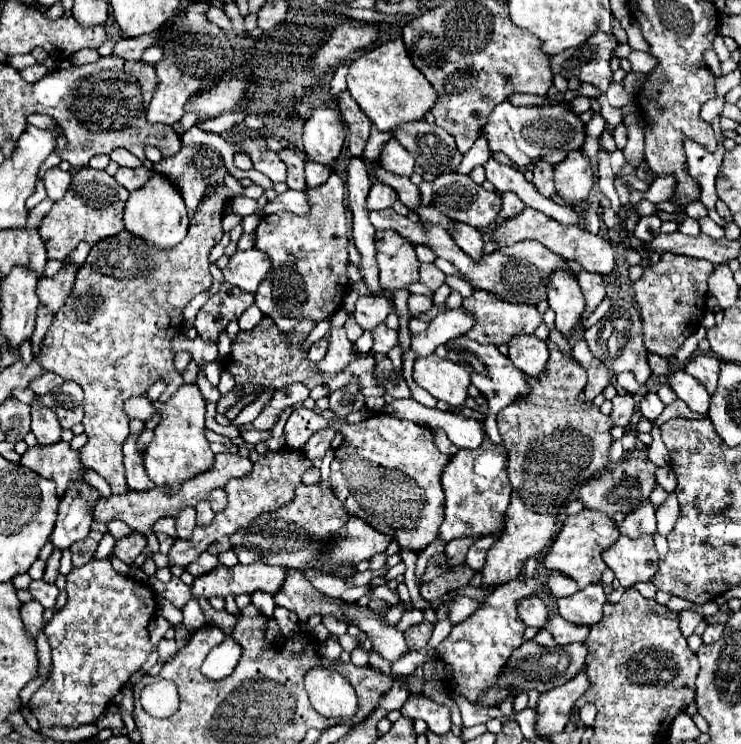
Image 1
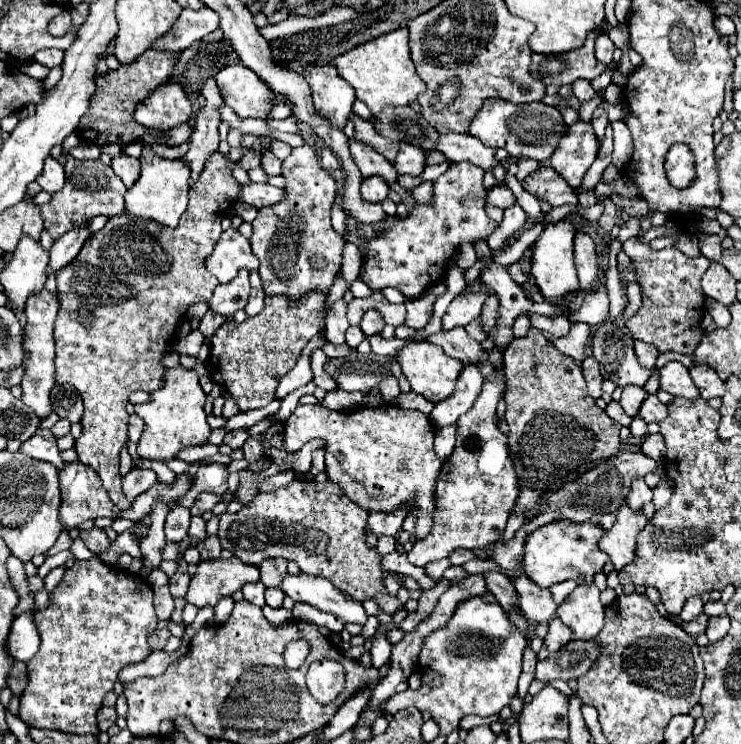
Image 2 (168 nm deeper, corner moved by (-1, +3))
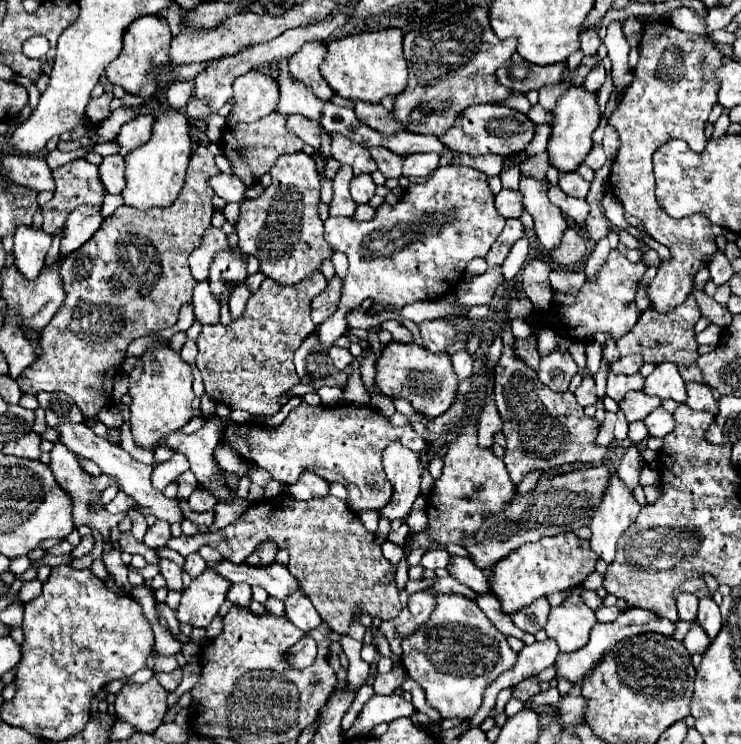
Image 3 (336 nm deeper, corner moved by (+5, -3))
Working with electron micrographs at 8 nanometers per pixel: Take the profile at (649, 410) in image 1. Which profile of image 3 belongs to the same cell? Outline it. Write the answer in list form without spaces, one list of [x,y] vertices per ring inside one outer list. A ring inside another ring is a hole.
[[[658,407],[644,419],[644,425],[648,427],[648,433],[652,437],[664,437],[666,433],[670,433],[674,429],[674,419],[666,409]]]

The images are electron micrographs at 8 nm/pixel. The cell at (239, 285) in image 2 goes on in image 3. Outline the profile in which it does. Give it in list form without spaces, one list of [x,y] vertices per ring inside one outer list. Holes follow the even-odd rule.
[[[220,251],[210,267],[210,287],[212,287],[212,295],[216,295],[218,301],[222,301],[222,297],[230,297],[232,289],[238,287],[240,283],[244,283],[244,279],[248,277],[246,273],[246,255],[242,255],[240,251]]]

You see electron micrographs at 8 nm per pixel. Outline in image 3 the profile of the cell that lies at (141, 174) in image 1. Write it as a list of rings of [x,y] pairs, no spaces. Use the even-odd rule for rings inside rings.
[[[110,155],[104,157],[100,169],[100,179],[106,187],[108,193],[120,195],[126,187],[126,177],[124,177],[124,157],[122,155]]]

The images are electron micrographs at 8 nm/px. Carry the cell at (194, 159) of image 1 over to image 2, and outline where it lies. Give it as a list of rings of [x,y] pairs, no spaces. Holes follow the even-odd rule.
[[[208,77],[204,81],[202,95],[206,97],[206,105],[200,107],[196,115],[192,133],[188,137],[188,153],[182,157],[192,171],[190,185],[194,185],[194,179],[198,179],[198,173],[202,171],[206,157],[218,149],[218,125],[220,125],[218,109],[224,105],[222,93],[214,77]]]

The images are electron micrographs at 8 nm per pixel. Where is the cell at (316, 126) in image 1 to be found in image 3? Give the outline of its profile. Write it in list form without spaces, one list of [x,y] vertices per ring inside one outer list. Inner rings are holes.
[[[312,41],[306,47],[302,47],[296,55],[288,59],[290,75],[306,85],[320,101],[330,101],[334,91],[324,83],[324,77],[320,75],[320,63],[324,61],[326,45],[322,41]]]

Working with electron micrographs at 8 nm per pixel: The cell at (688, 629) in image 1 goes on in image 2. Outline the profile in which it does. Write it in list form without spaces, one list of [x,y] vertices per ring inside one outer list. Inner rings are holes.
[[[690,597],[690,599],[686,601],[680,617],[682,617],[684,621],[690,621],[690,619],[694,619],[694,617],[698,617],[698,615],[702,613],[702,607],[704,607],[704,603],[702,603],[700,597]]]

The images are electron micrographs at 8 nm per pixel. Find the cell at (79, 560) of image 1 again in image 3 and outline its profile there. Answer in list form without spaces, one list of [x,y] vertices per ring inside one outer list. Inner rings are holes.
[[[86,535],[86,537],[82,537],[80,545],[72,551],[72,557],[82,557],[82,555],[88,555],[88,553],[92,551],[92,547],[94,547],[94,537],[92,537],[92,535]]]

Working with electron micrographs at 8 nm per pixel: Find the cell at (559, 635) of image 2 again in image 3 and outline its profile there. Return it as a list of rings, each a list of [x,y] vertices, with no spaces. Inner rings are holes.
[[[546,639],[542,643],[534,643],[534,645],[526,645],[520,653],[518,653],[518,661],[516,665],[506,671],[504,675],[500,675],[490,687],[488,691],[484,693],[484,703],[480,707],[480,713],[476,713],[476,717],[472,719],[474,725],[480,725],[488,713],[492,711],[494,703],[496,703],[496,695],[500,689],[506,689],[506,687],[514,687],[518,685],[522,679],[528,679],[540,671],[544,671],[546,667],[554,665],[554,659],[558,655],[558,647],[556,643],[552,643],[552,639]]]

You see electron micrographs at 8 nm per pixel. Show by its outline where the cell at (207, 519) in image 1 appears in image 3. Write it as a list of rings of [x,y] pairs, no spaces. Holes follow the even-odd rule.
[[[194,489],[194,493],[188,497],[188,503],[192,511],[212,511],[216,499],[212,499],[212,495],[208,495],[208,491],[204,489]]]

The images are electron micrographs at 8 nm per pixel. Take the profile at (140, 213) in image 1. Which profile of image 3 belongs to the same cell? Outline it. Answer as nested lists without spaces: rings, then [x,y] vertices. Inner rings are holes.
[[[178,111],[162,113],[152,127],[150,141],[138,147],[136,151],[130,151],[126,157],[126,189],[122,191],[124,205],[140,211],[148,211],[154,207],[170,207],[184,187],[188,159],[190,159],[188,119]]]

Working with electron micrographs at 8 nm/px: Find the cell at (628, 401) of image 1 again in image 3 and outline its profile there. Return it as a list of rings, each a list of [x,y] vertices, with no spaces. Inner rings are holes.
[[[628,391],[628,395],[624,395],[624,397],[626,399],[622,399],[622,403],[620,403],[620,411],[624,413],[628,423],[644,419],[648,413],[658,409],[660,403],[662,403],[656,397],[644,395],[644,391]]]

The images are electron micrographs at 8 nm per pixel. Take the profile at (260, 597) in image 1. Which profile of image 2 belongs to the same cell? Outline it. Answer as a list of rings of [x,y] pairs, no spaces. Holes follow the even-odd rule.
[[[256,581],[256,583],[248,583],[248,585],[244,585],[242,587],[242,593],[244,593],[244,599],[246,601],[250,601],[250,603],[254,603],[254,605],[258,605],[258,607],[264,607],[266,605],[266,601],[264,601],[264,585],[260,583],[260,581]]]

